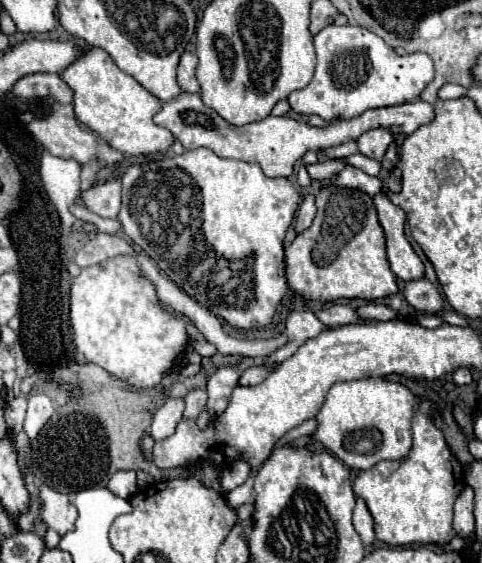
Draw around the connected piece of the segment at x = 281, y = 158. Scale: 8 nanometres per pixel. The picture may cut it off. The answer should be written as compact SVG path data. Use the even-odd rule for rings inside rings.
M181 92L173 100L163 102L161 110L153 116L153 120L159 126L167 128L183 144L185 150L205 146L205 148L211 148L221 158L257 162L263 168L263 172L271 178L277 178L277 176L289 178L295 162L299 158L303 158L303 154L307 150L321 150L327 146L341 144L345 140L355 140L355 138L359 138L359 134L363 134L371 128L379 128L379 126L391 130L393 134L407 136L407 134L413 134L419 126L431 122L431 118L433 118L433 106L423 100L413 100L413 102L397 104L397 106L367 110L365 114L351 118L351 120L333 120L323 130L313 128L303 122L297 122L287 116L283 116L283 118L267 116L267 118L263 118L259 122L251 122L247 126L231 126L219 114L215 114L215 110L207 108L199 94L191 94L191 92Z

